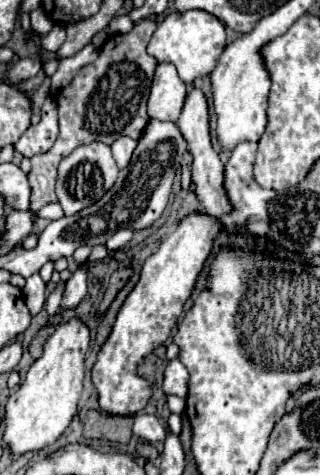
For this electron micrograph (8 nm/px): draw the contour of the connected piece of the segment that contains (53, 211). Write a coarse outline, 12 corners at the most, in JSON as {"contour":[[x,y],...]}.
{"contour":[[58,202],[42,208],[40,218],[56,220],[64,216],[64,210]]}

